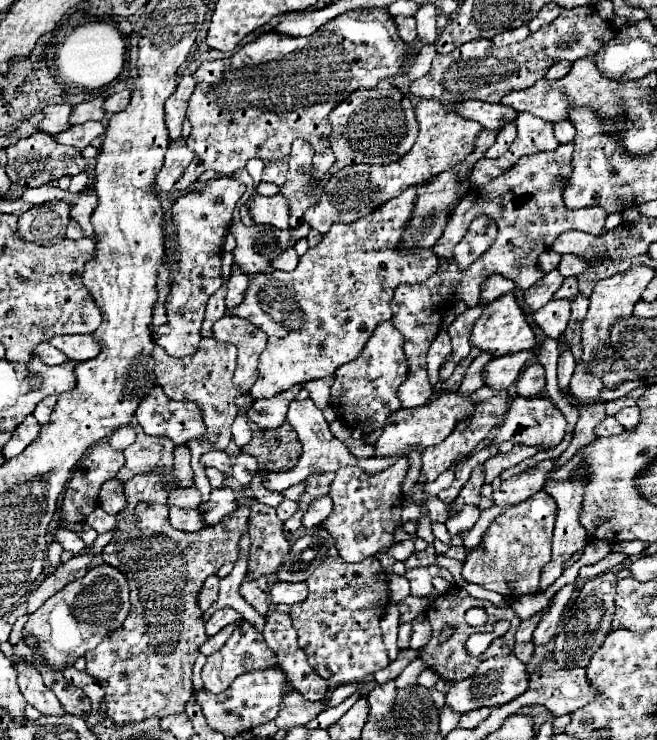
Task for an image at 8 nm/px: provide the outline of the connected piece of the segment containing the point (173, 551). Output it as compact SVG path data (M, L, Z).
M141 504L133 520L121 520L117 524L119 528L113 540L103 548L101 558L105 564L115 566L119 572L123 572L129 580L131 612L125 618L123 626L117 628L117 632L111 632L95 650L87 652L87 674L107 680L107 716L115 724L141 722L151 716L165 718L169 714L185 712L185 704L193 694L191 668L199 656L199 646L209 640L205 632L203 610L197 608L197 596L201 592L201 584L205 584L205 578L217 574L225 562L239 560L239 540L247 530L247 516L249 508L241 506L231 518L215 526L207 526L201 532L189 534L175 530L169 524L167 506L147 508Z

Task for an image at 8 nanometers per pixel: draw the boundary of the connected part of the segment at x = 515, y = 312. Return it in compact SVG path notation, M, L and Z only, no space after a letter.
M509 292L499 296L497 300L493 300L481 314L481 318L475 322L473 332L471 332L471 346L479 348L479 350L487 350L493 352L495 356L501 354L509 354L509 352L521 352L521 350L529 350L537 344L535 340L535 332L531 328L531 324L527 322L525 312L521 310L521 306L517 304L517 298Z

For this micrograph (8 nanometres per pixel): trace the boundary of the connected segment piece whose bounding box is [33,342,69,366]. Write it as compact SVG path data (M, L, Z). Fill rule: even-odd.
M41 342L35 350L33 350L35 354L39 354L41 356L41 360L45 362L45 364L63 364L63 362L67 362L69 358L67 356L63 356L57 348L53 348L51 344L47 344L47 342Z

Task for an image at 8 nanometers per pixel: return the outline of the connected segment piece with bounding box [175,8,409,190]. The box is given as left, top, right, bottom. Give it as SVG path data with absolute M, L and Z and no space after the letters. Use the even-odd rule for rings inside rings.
M363 8L363 10L345 12L345 14L341 14L341 16L333 18L333 20L329 20L329 24L323 24L321 28L317 28L317 32L315 32L313 36L289 38L289 36L281 36L281 34L277 34L277 32L259 34L253 42L241 46L241 48L233 54L233 64L231 64L231 60L203 62L203 64L197 68L197 72L193 74L195 80L197 80L197 86L195 86L191 98L189 98L189 110L187 110L187 118L189 118L193 130L191 130L191 136L189 136L185 142L187 142L187 146L195 152L195 158L193 158L193 162L189 164L189 168L185 170L185 174L181 176L181 180L175 184L175 188L177 188L177 190L185 190L185 188L187 188L189 184L193 184L205 170L215 170L219 176L231 176L235 170L245 168L245 164L247 164L251 158L261 158L261 160L267 160L267 162L271 162L271 160L281 160L281 158L287 156L287 152L289 152L289 148L291 148L291 142L293 142L295 138L305 138L307 142L313 144L315 152L317 152L319 158L321 158L321 174L319 174L319 176L321 176L321 182L323 182L325 172L335 164L333 150L329 148L329 132L331 132L331 128L329 128L329 112L331 112L337 104L341 104L341 100L345 100L345 96L349 96L349 92L355 92L357 88L373 88L373 86L379 84L381 80L393 78L393 76L401 70L401 66L403 66L403 62L405 62L407 58L409 58L409 46L407 46L407 42L403 42L403 40L399 38L395 18L389 14L389 10L387 10L387 8Z

